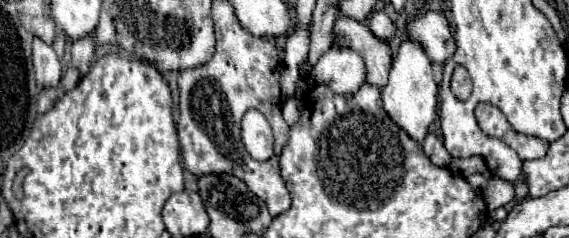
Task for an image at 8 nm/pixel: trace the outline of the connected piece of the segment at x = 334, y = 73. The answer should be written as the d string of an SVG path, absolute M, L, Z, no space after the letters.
M350 48L328 50L322 54L318 64L312 68L310 76L318 84L330 86L336 94L350 96L358 92L358 88L366 82L366 68L360 54Z

